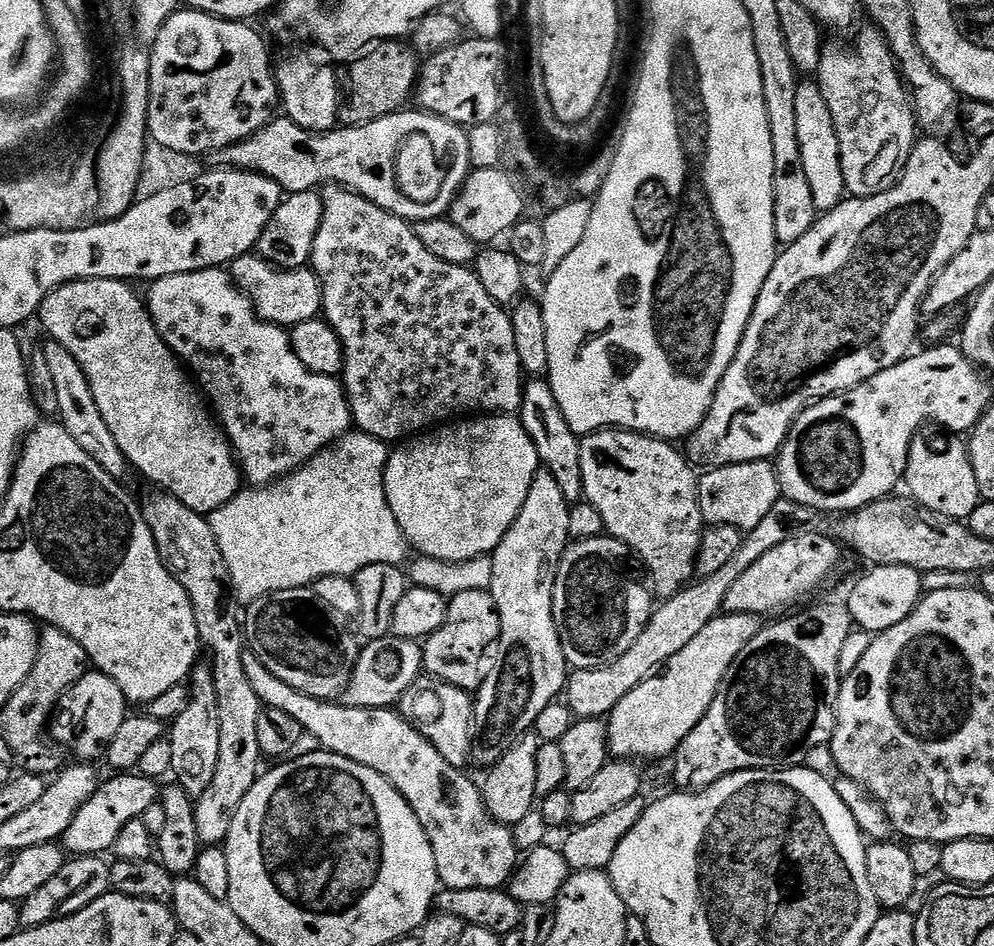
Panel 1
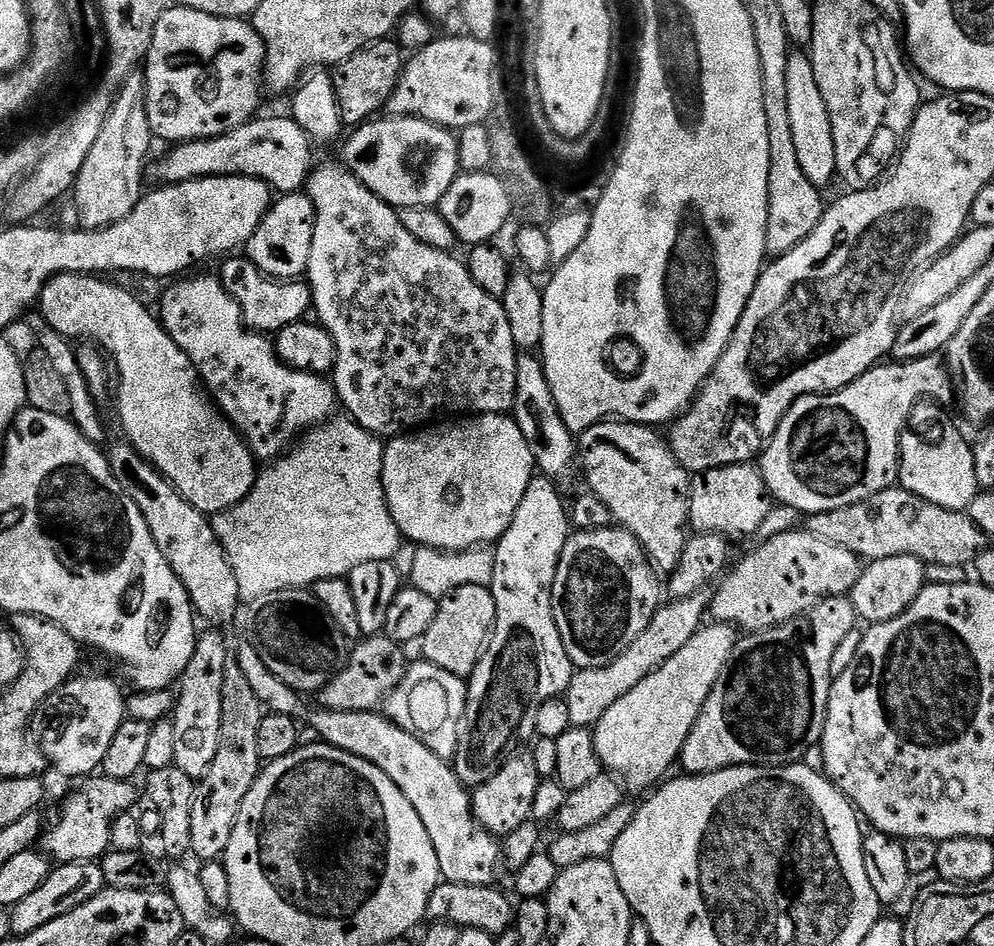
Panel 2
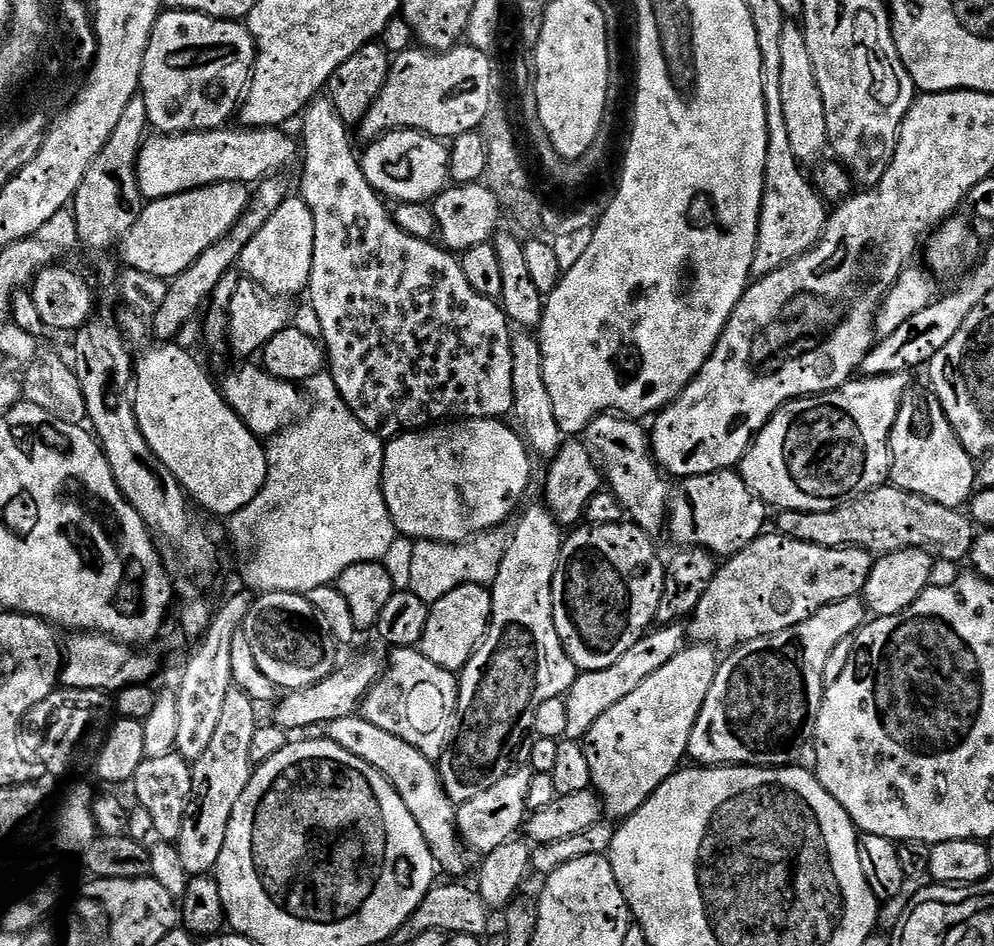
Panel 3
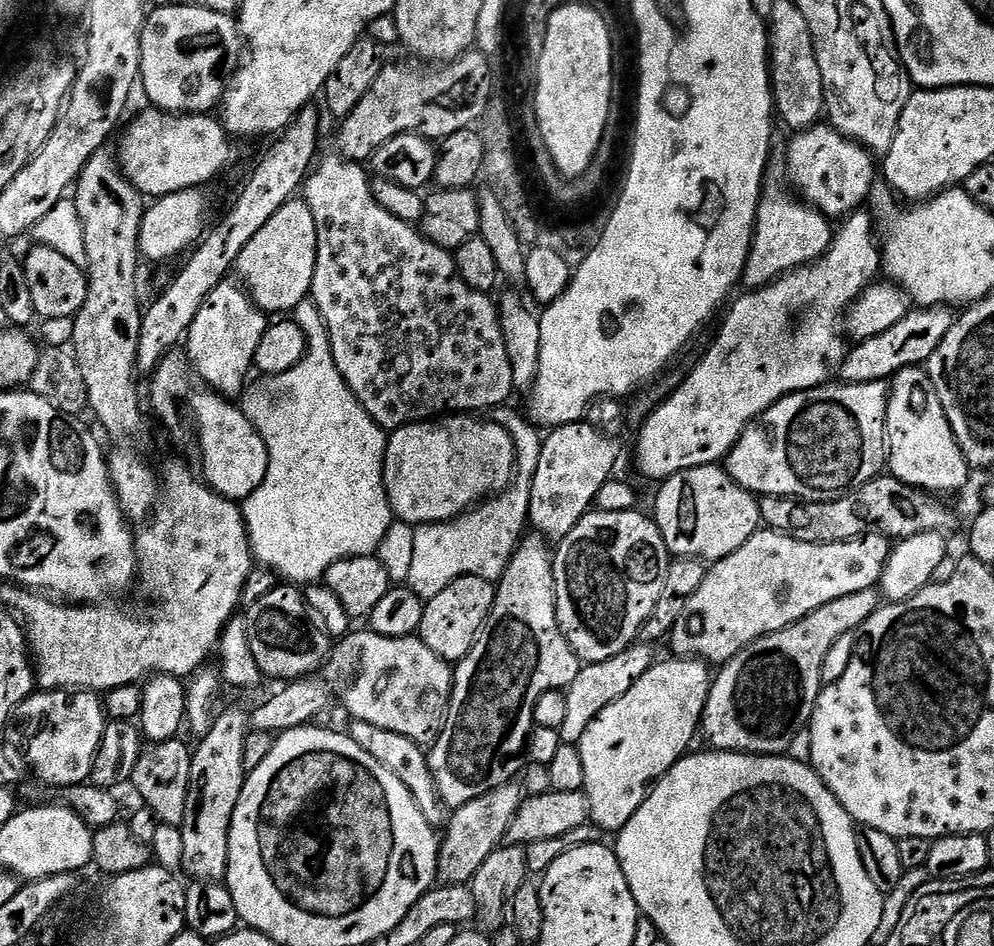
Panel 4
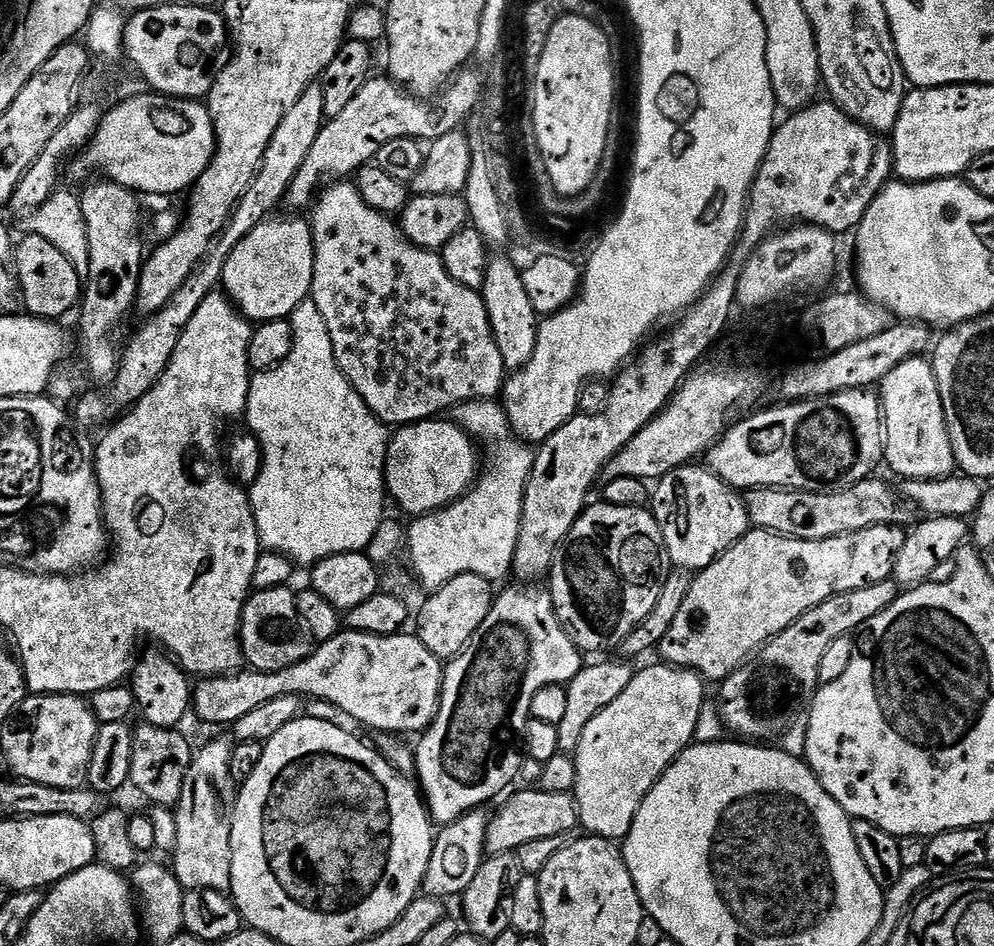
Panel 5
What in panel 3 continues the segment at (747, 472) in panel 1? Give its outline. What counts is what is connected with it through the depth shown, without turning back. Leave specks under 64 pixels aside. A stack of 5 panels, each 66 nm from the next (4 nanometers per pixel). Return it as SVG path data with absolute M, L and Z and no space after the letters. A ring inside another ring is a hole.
M725 470L701 476L685 476L675 485L670 496L670 511L666 521L672 527L677 545L689 548L706 548L717 557L727 558L738 554L750 542L765 535L764 523L768 520L769 505L756 497L746 486L739 471Z

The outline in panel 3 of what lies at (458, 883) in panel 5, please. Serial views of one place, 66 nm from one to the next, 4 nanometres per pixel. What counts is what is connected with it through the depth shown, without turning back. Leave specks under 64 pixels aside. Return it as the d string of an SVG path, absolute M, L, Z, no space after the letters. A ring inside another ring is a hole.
M528 766L513 767L505 776L498 778L498 782L494 782L487 790L482 790L482 794L474 794L474 798L459 805L456 826L460 829L465 845L473 853L487 854L490 850L498 850L502 842L513 839L519 833L516 831L525 827L526 817L530 812L527 798L533 773Z

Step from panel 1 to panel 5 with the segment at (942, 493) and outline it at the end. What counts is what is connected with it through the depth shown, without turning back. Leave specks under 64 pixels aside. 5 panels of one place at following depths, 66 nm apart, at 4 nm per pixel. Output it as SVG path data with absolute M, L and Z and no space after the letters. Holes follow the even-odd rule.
M915 356L890 370L878 385L878 395L884 422L884 460L904 480L941 480L957 471L954 450L950 446L950 434L946 426L946 414L942 410L942 394L938 394L938 382L934 378L931 359Z

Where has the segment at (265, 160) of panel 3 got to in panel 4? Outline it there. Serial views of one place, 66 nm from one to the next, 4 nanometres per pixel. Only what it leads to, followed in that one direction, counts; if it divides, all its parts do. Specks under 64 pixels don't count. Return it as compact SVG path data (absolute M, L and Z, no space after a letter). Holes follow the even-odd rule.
M155 106L145 109L141 116L127 121L128 129L126 124L118 151L120 171L141 196L159 198L187 188L200 188L231 162L233 141L219 119L208 114L169 114Z

